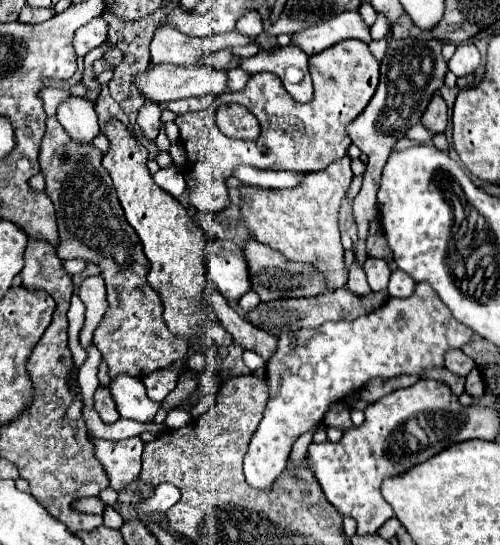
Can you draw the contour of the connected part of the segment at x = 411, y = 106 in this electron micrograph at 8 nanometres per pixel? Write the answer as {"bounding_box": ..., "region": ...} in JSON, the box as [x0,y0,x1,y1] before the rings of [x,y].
{"bounding_box":[347,38,447,260],"region":[[[389,38],[389,50],[381,60],[381,80],[371,104],[347,126],[347,136],[351,142],[369,156],[367,170],[363,174],[363,188],[355,196],[353,212],[359,228],[359,240],[355,242],[357,260],[365,260],[365,238],[369,230],[369,220],[377,212],[377,188],[381,180],[381,170],[393,152],[393,144],[401,140],[413,124],[417,124],[431,100],[431,96],[443,86],[447,74],[447,62],[443,58],[441,40],[393,40]]]}

